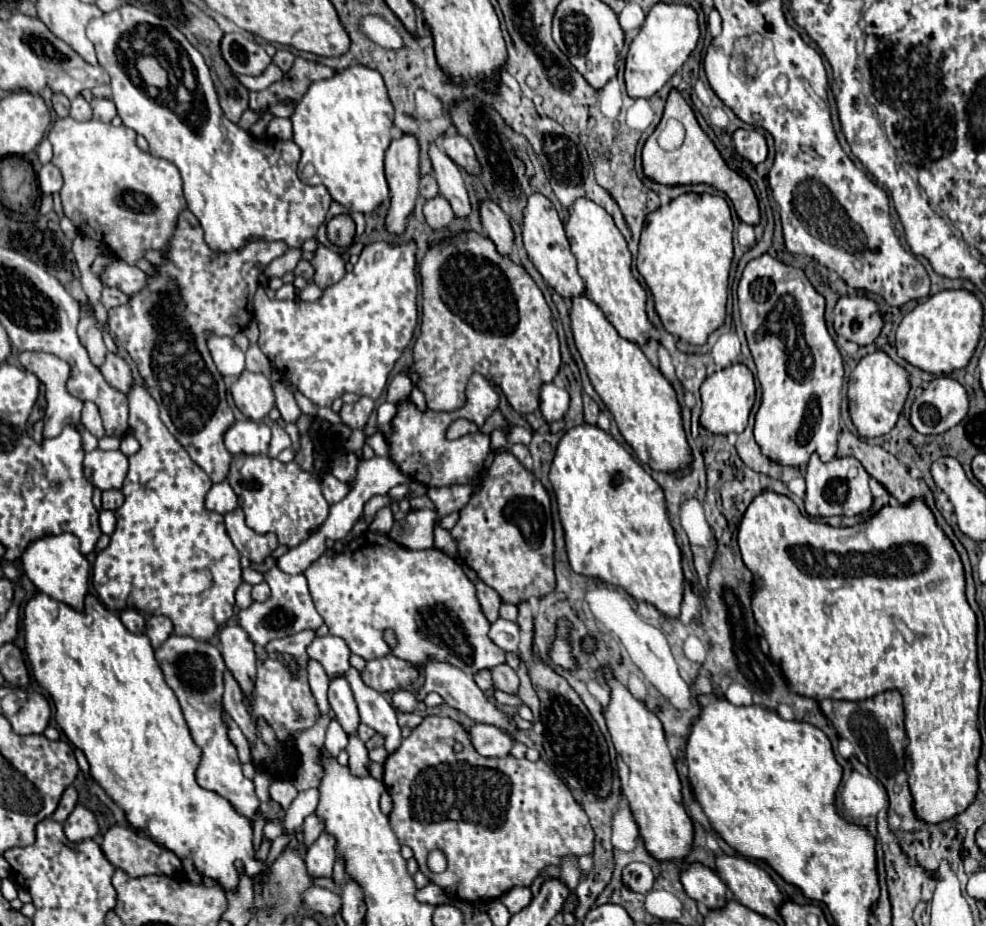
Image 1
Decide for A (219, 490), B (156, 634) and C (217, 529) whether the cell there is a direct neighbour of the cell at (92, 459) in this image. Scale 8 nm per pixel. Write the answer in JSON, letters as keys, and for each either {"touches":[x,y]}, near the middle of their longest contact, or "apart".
{"A":"apart","B":"apart","C":{"touches":[126,472]}}

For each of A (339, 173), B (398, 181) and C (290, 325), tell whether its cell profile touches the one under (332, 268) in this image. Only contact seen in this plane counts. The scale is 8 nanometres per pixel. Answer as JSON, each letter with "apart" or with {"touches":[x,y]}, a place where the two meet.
{"A":"apart","B":"apart","C":{"touches":[336,282]}}

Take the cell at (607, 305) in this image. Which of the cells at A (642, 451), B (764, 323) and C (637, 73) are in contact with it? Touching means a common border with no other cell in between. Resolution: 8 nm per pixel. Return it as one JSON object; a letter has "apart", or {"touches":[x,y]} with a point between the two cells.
{"A":{"touches":[610,321]},"B":"apart","C":"apart"}

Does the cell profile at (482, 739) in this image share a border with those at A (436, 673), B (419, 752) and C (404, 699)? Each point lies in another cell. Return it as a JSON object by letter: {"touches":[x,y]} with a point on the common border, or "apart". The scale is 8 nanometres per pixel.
{"A":{"touches":[493,725]},"B":{"touches":[481,753]},"C":"apart"}

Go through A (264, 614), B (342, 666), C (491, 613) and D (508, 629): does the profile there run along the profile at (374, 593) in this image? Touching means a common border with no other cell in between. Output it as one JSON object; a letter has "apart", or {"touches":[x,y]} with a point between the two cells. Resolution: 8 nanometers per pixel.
{"A":{"touches":[312,599]},"B":{"touches":[342,639]},"C":{"touches":[480,605]},"D":{"touches":[493,641]}}

